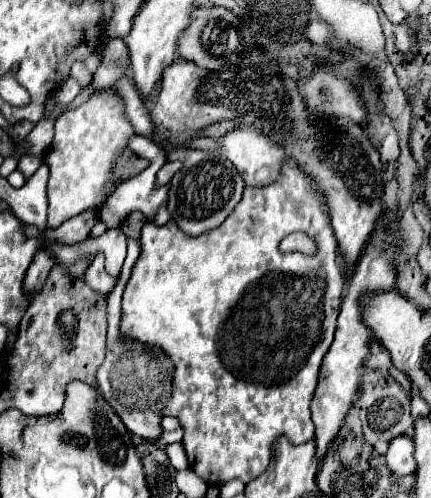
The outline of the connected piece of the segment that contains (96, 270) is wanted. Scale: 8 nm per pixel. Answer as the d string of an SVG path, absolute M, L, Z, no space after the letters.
M99 253L95 257L95 261L89 265L89 269L85 271L85 283L89 287L93 287L95 291L99 291L101 295L107 295L113 287L115 287L115 277L111 277L105 267L103 267L103 253Z

